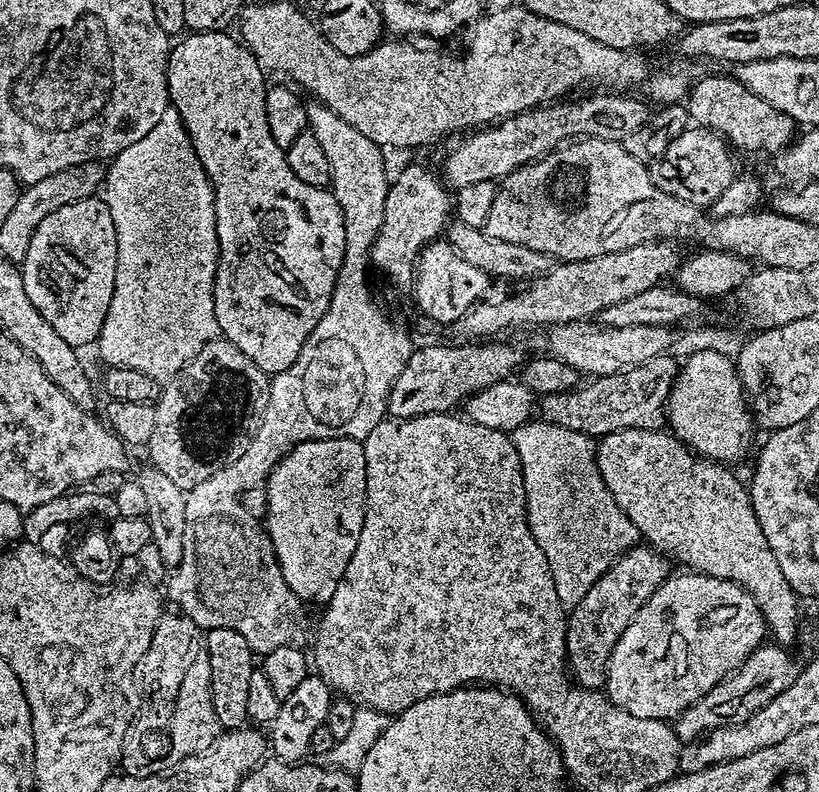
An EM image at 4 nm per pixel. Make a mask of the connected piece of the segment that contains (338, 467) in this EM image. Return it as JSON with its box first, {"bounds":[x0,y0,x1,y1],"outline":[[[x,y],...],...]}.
{"bounds":[266,438,366,606],"outline":[[[326,438],[325,440],[311,440],[310,442],[302,442],[298,447],[290,449],[286,455],[281,458],[272,469],[272,473],[267,478],[266,489],[268,488],[268,520],[266,516],[266,527],[268,529],[268,537],[274,546],[274,554],[278,558],[278,566],[282,566],[282,578],[286,578],[286,586],[290,586],[290,590],[294,590],[294,594],[298,594],[298,598],[305,602],[313,600],[317,606],[327,604],[328,599],[334,594],[338,582],[342,578],[342,574],[346,574],[346,566],[350,566],[350,554],[354,554],[354,546],[358,546],[358,534],[362,534],[362,522],[364,521],[364,507],[366,506],[366,454],[364,453],[364,445],[361,441],[351,440],[350,438]]]}

